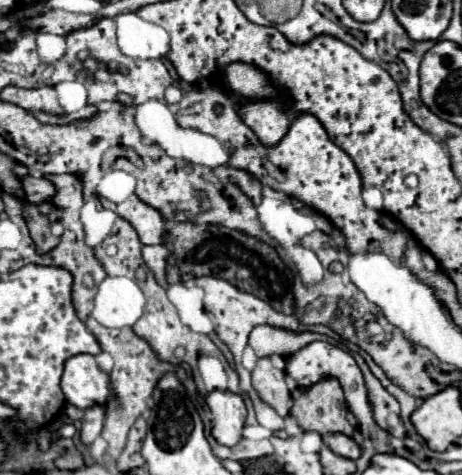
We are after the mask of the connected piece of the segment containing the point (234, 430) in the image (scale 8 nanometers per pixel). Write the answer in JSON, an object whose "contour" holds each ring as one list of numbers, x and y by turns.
{"contour":[[214,390,208,394,206,404,214,416,214,438,224,446,234,446,242,438,244,420,248,414,244,398,228,390]]}

